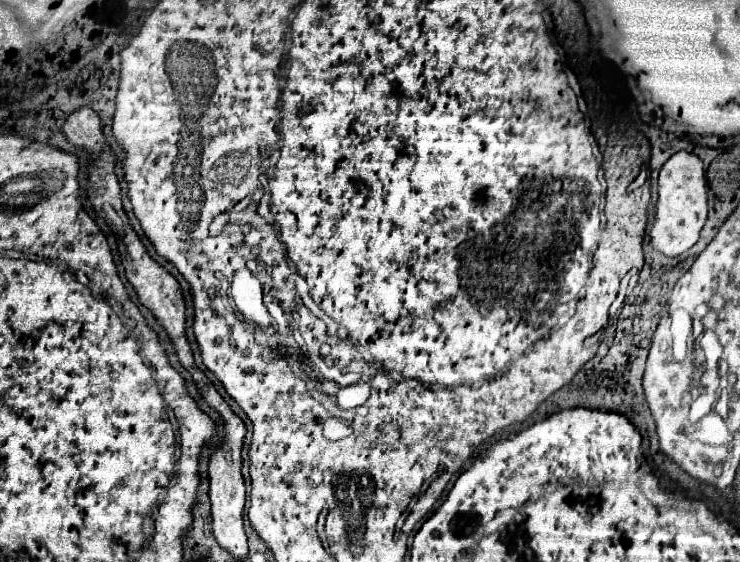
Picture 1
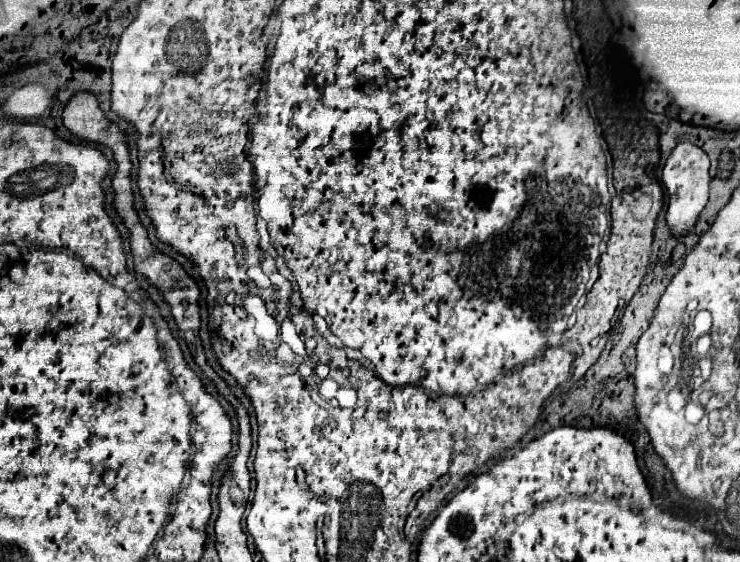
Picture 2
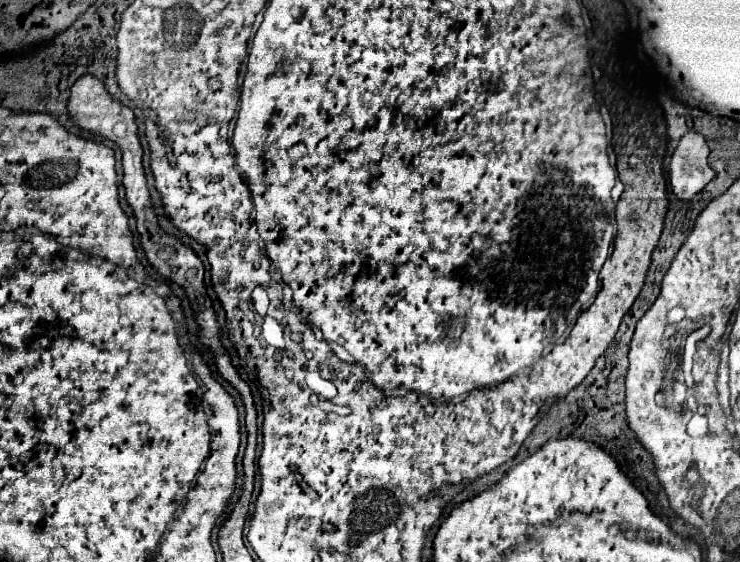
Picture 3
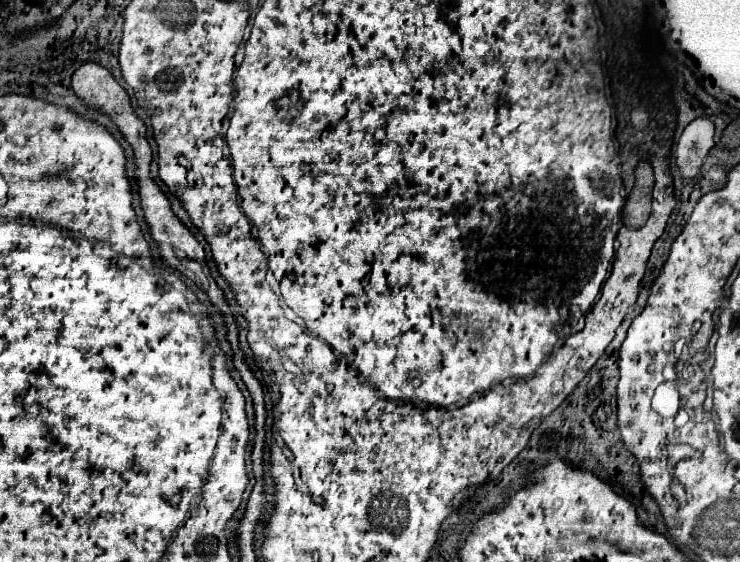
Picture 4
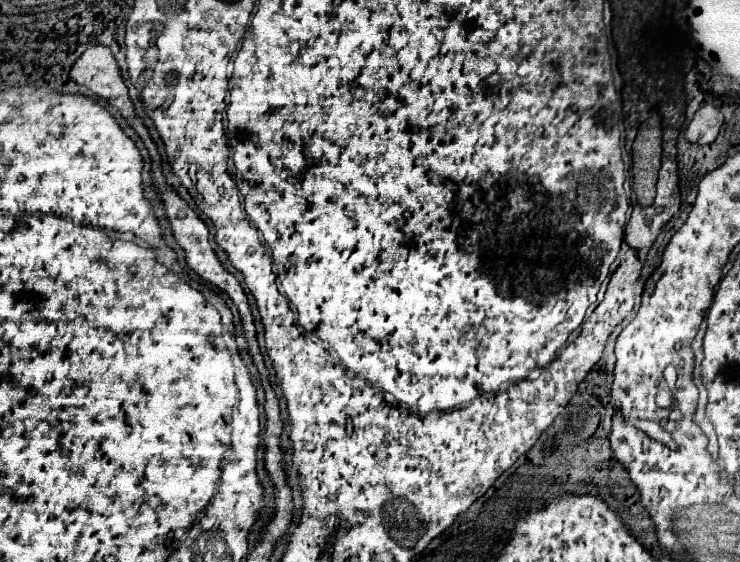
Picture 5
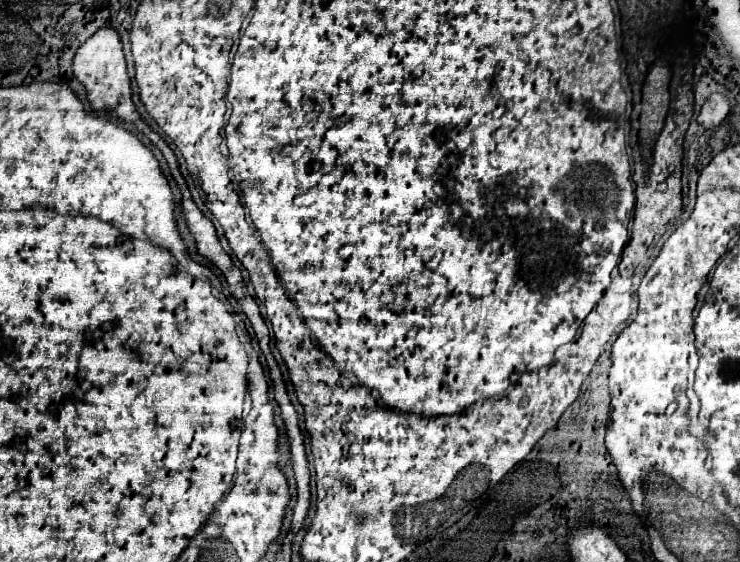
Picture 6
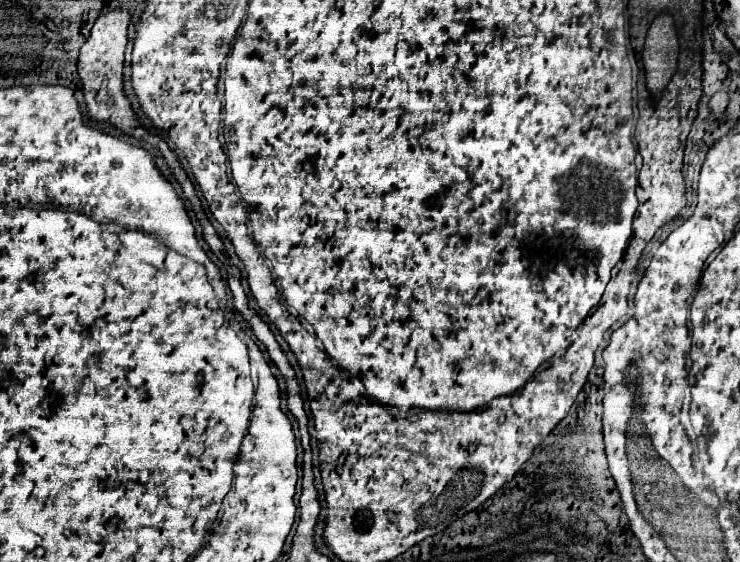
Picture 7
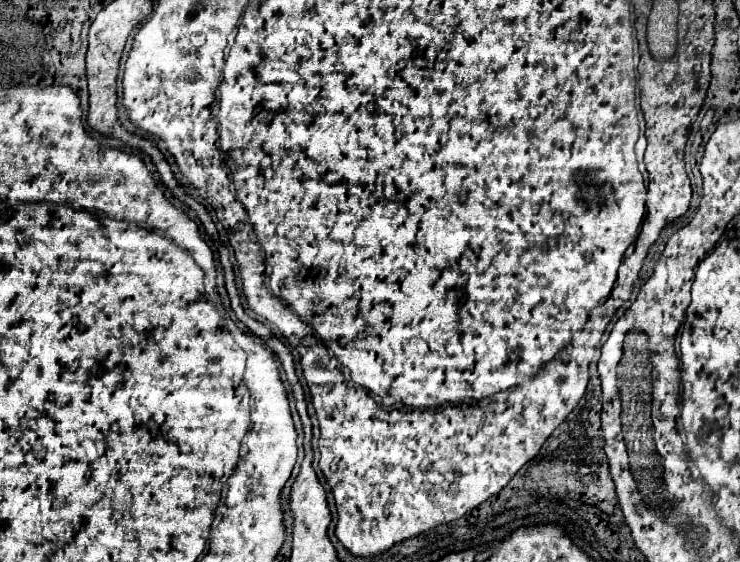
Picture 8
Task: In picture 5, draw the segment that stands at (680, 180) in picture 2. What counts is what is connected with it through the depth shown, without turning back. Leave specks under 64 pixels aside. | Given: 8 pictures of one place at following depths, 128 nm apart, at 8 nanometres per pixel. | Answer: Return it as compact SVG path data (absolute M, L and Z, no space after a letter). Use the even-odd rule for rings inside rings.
M704 104L688 124L686 138L692 144L710 144L716 140L722 122L724 122L724 116L720 108L714 104Z

